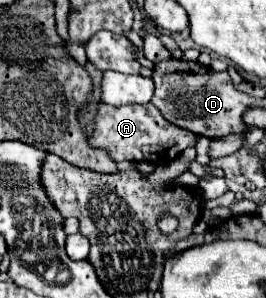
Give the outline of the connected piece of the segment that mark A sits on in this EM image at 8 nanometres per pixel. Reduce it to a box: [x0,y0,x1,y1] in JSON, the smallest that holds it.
[89,103,197,165]

